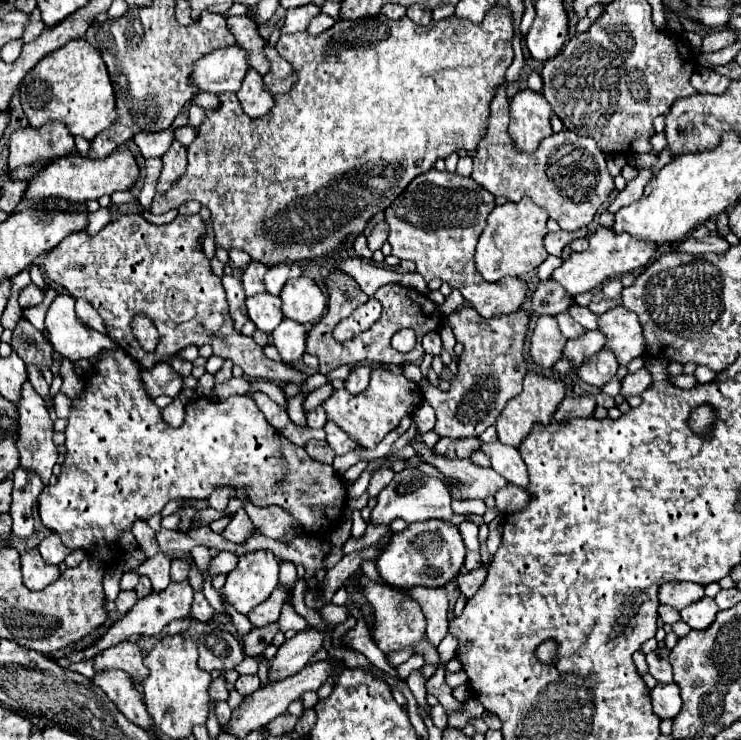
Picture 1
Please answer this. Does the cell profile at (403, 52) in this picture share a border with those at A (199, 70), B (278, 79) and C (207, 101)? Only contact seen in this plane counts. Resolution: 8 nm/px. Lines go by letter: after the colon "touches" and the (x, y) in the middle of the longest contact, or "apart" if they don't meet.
A: touches (227, 91)
B: touches (292, 67)
C: touches (218, 105)

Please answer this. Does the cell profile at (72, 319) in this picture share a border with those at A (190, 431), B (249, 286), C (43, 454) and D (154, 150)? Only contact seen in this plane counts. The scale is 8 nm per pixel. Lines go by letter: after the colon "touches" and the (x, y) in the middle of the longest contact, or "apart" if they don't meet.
A: touches (107, 349)
B: apart
C: apart
D: apart

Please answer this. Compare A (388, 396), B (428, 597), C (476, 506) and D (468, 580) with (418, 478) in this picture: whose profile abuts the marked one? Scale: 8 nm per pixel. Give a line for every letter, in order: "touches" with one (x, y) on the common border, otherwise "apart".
A: apart
B: apart
C: touches (451, 507)
D: apart

